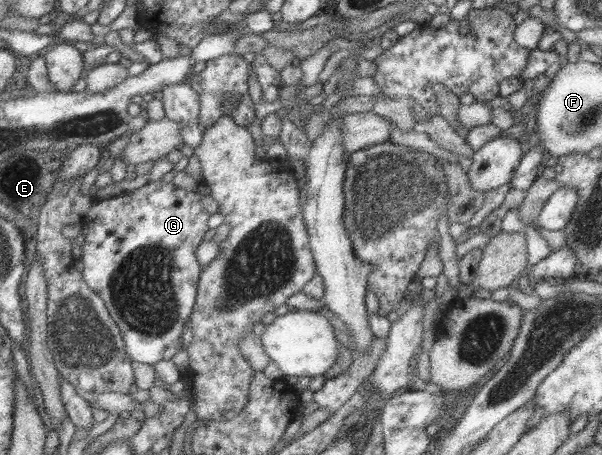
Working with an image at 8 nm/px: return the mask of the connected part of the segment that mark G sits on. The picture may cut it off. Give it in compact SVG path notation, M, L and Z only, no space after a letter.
M155 181L152 183L145 183L139 188L135 188L131 191L125 191L118 195L108 197L105 200L97 200L93 203L85 216L80 218L81 226L85 230L85 237L81 244L82 253L80 259L83 264L83 270L81 270L81 280L85 282L85 285L89 287L93 292L96 292L101 300L104 302L105 308L108 310L110 317L114 320L114 323L118 326L121 331L124 352L128 354L129 360L132 363L141 364L155 364L159 360L169 360L173 354L180 350L180 345L183 341L186 341L187 332L184 328L185 322L189 320L194 300L196 297L196 287L199 281L199 275L201 275L202 266L199 266L195 259L195 248L203 234L207 229L207 217L208 213L203 209L201 201L199 201L200 194L196 190L189 191L183 188L178 188L170 182Z

